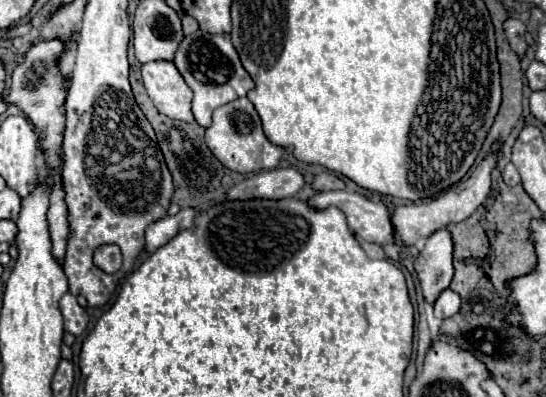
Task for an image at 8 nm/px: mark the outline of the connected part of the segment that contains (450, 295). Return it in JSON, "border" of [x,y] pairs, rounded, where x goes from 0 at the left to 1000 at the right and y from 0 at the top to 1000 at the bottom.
{"border":[[[815,730],[815,736],[808,736],[808,746],[793,776],[797,776],[797,801],[804,801],[804,806],[833,796],[844,781],[844,746],[830,730]]]}

